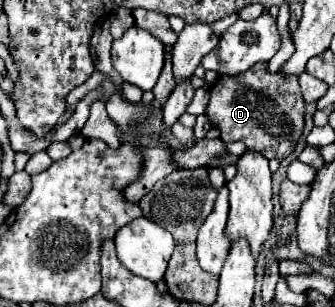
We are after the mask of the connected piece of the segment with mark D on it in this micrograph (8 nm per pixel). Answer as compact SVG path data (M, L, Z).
M255 65L235 77L221 75L211 87L211 101L205 115L221 129L223 141L243 141L247 149L263 153L267 159L285 159L293 153L305 127L305 101L295 77L269 73L267 65Z

